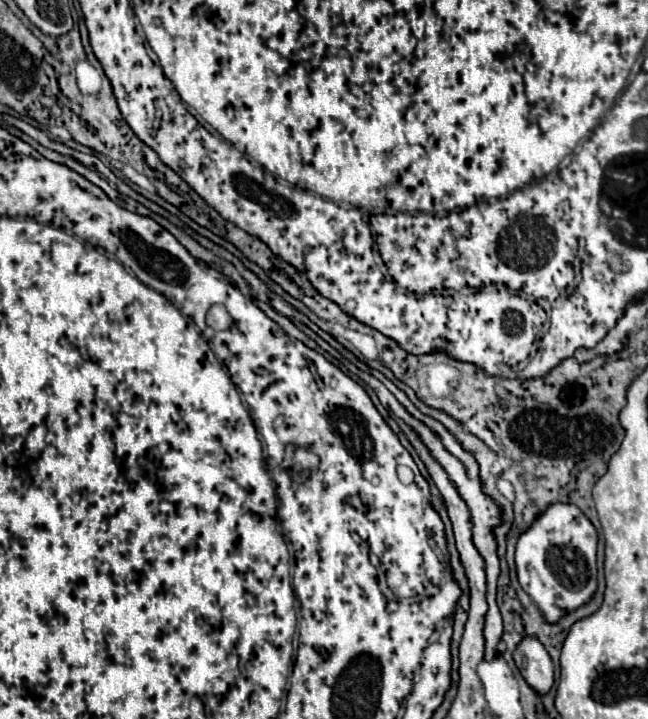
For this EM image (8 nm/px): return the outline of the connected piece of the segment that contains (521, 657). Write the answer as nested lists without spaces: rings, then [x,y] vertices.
[[[523,638],[521,644],[517,646],[513,660],[525,678],[525,682],[537,692],[537,694],[547,694],[555,682],[553,676],[553,662],[549,654],[545,654],[545,648],[537,638]]]

